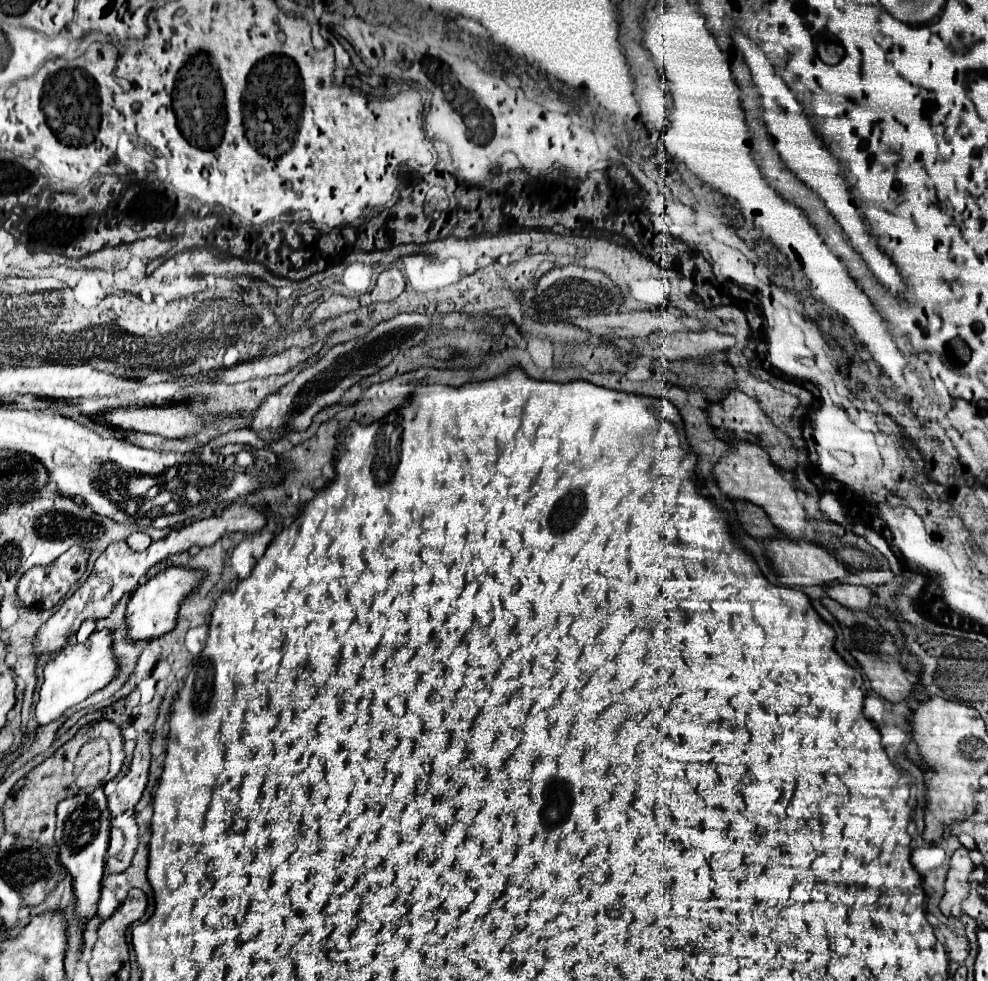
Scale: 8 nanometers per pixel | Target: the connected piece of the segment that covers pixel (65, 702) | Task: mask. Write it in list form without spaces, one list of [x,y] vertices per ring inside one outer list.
[[[108,630],[92,632],[84,644],[66,644],[44,668],[44,682],[40,686],[40,700],[36,704],[36,722],[38,726],[58,720],[68,708],[80,704],[96,690],[104,688],[118,672],[116,658],[110,652],[110,634]]]

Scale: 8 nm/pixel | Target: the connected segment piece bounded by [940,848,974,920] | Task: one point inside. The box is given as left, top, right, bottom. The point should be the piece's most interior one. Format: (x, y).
(958, 884)

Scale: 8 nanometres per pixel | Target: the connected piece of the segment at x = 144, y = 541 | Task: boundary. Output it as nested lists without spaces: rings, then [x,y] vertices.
[[[134,532],[134,534],[128,536],[126,542],[128,542],[128,546],[130,546],[134,552],[142,552],[142,550],[146,550],[146,548],[150,546],[152,538],[150,538],[146,532]]]

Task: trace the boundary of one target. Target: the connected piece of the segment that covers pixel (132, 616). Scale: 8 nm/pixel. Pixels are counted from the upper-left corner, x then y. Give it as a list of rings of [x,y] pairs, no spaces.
[[[166,568],[164,572],[158,572],[144,584],[140,584],[132,594],[126,604],[126,634],[130,640],[140,642],[140,640],[152,640],[156,636],[162,636],[170,632],[176,624],[176,614],[182,598],[192,592],[200,584],[202,572],[192,572],[188,568]]]

